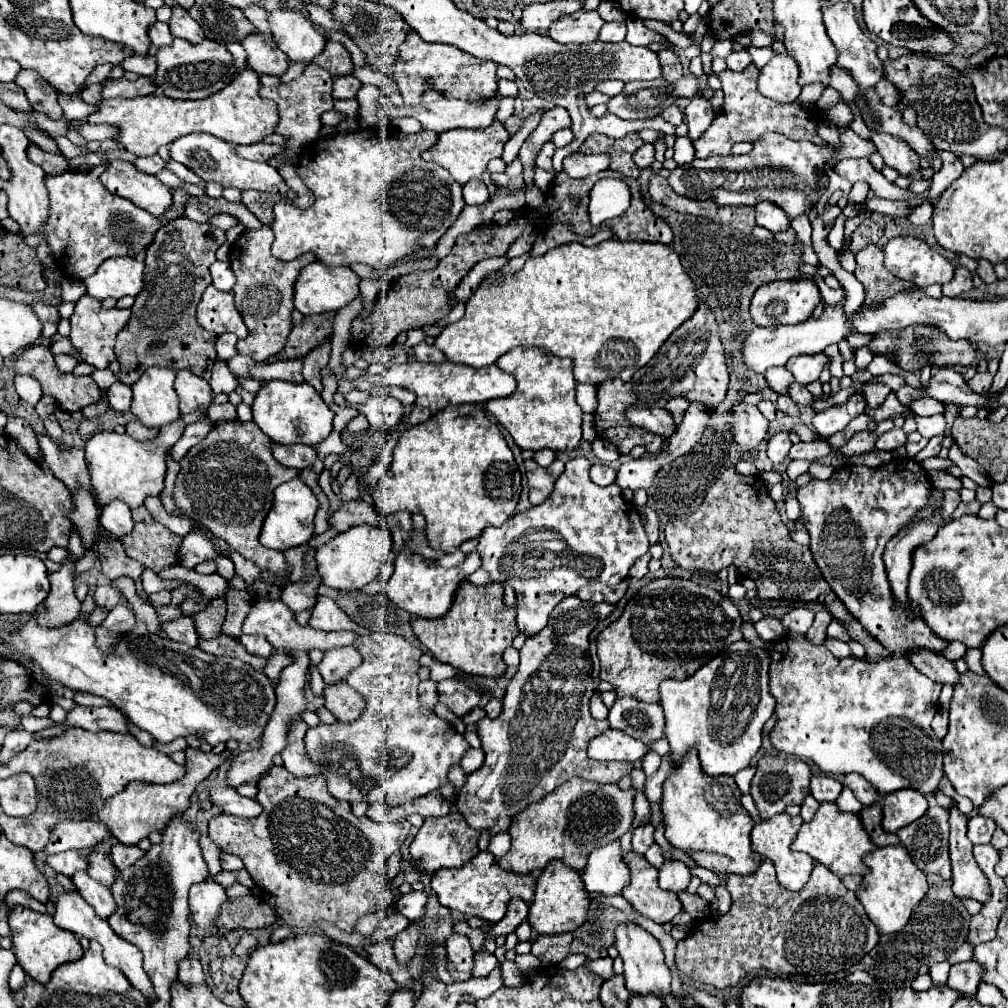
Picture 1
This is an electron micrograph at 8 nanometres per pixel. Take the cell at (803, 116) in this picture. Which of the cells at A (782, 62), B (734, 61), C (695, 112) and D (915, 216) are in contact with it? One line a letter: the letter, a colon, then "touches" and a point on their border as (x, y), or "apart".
A: touches (769, 97)
B: touches (740, 70)
C: touches (707, 129)
D: apart

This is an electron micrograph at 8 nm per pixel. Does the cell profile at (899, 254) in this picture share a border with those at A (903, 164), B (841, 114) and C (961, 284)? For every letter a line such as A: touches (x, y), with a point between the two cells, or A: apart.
A: apart
B: apart
C: touches (952, 277)

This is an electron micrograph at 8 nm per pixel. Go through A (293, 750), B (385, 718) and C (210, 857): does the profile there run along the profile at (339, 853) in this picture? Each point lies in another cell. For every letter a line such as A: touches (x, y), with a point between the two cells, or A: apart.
A: touches (298, 776)
B: touches (331, 793)
C: touches (215, 842)

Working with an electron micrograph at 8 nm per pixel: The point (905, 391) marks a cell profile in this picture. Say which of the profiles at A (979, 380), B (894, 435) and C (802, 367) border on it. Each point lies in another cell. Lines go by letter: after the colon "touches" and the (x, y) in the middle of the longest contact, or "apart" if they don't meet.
A: touches (973, 390)
B: apart
C: apart

